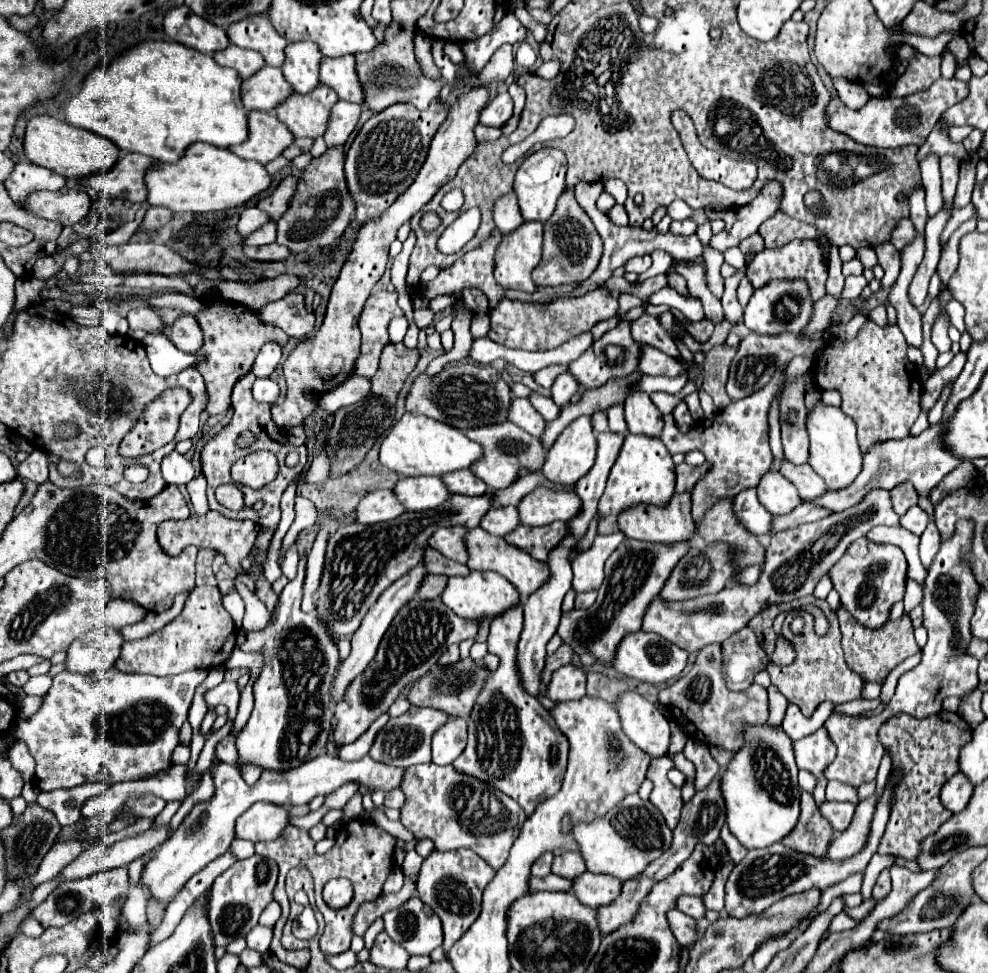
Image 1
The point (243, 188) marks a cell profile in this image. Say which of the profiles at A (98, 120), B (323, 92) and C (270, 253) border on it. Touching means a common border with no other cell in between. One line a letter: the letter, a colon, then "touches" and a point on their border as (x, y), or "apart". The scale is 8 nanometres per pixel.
A: touches (188, 149)
B: apart
C: apart

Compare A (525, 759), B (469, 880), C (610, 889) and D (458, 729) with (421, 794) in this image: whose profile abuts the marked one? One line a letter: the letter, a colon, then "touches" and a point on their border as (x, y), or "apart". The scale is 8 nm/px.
A: touches (491, 787)
B: touches (473, 851)
C: apart
D: touches (440, 765)

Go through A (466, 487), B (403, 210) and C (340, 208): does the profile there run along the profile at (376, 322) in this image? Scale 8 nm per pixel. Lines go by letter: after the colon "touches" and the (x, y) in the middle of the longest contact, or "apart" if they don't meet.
A: apart
B: touches (360, 332)
C: apart

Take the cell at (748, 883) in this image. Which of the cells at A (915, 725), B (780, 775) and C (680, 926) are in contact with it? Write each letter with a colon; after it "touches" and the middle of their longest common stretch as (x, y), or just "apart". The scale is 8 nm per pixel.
A: touches (888, 815)
B: touches (764, 847)
C: apart

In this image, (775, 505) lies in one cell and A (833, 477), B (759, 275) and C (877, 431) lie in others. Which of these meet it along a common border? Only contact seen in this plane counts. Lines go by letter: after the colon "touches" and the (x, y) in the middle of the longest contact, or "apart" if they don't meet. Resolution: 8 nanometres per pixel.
A: apart
B: apart
C: apart

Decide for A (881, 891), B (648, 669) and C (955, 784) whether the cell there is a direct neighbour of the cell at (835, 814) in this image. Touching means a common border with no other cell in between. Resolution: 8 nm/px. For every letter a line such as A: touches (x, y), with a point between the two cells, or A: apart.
A: apart
B: apart
C: apart

